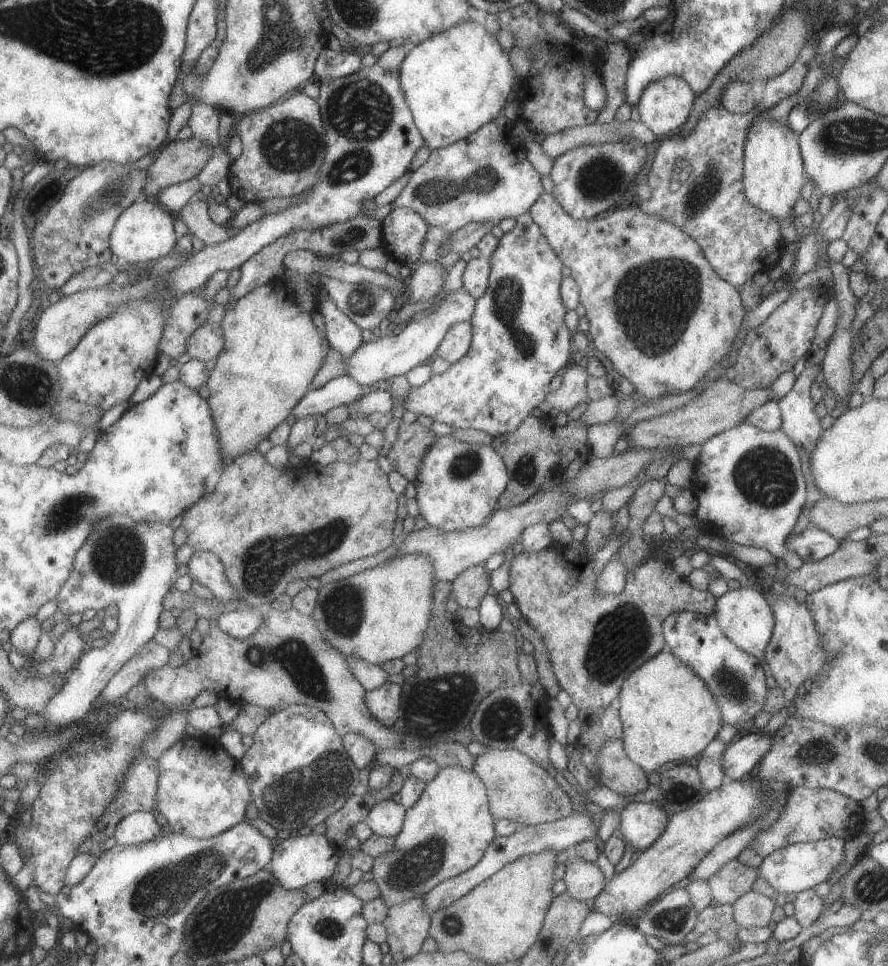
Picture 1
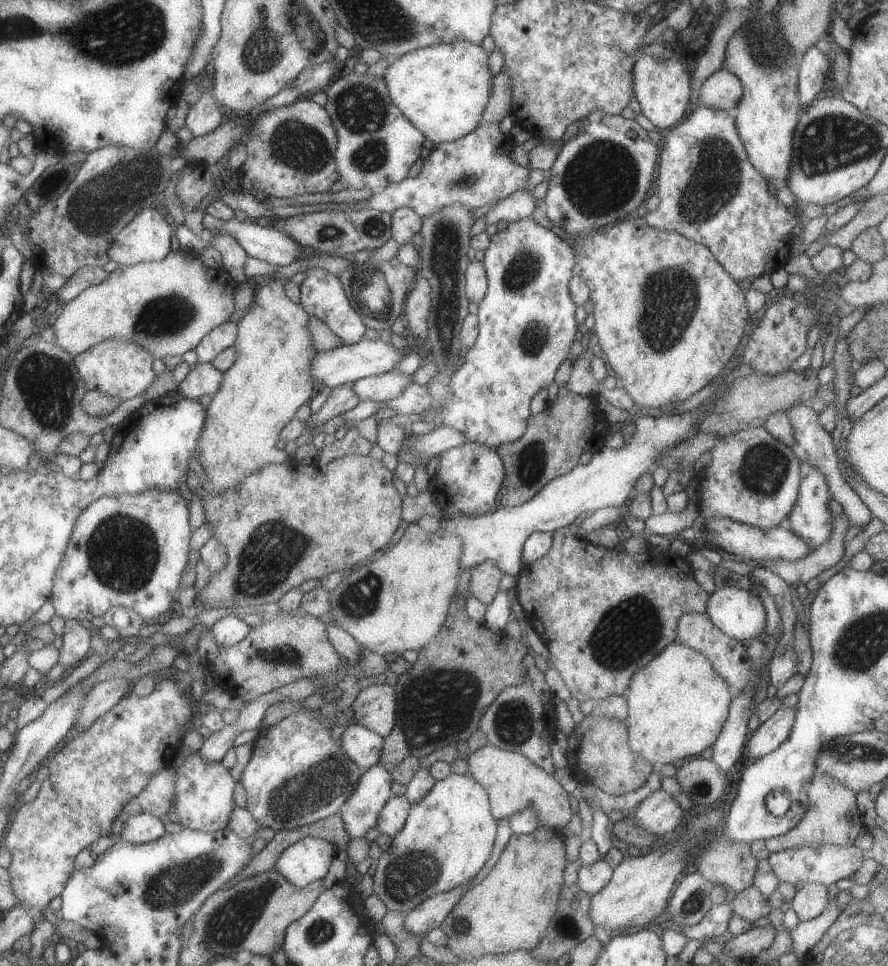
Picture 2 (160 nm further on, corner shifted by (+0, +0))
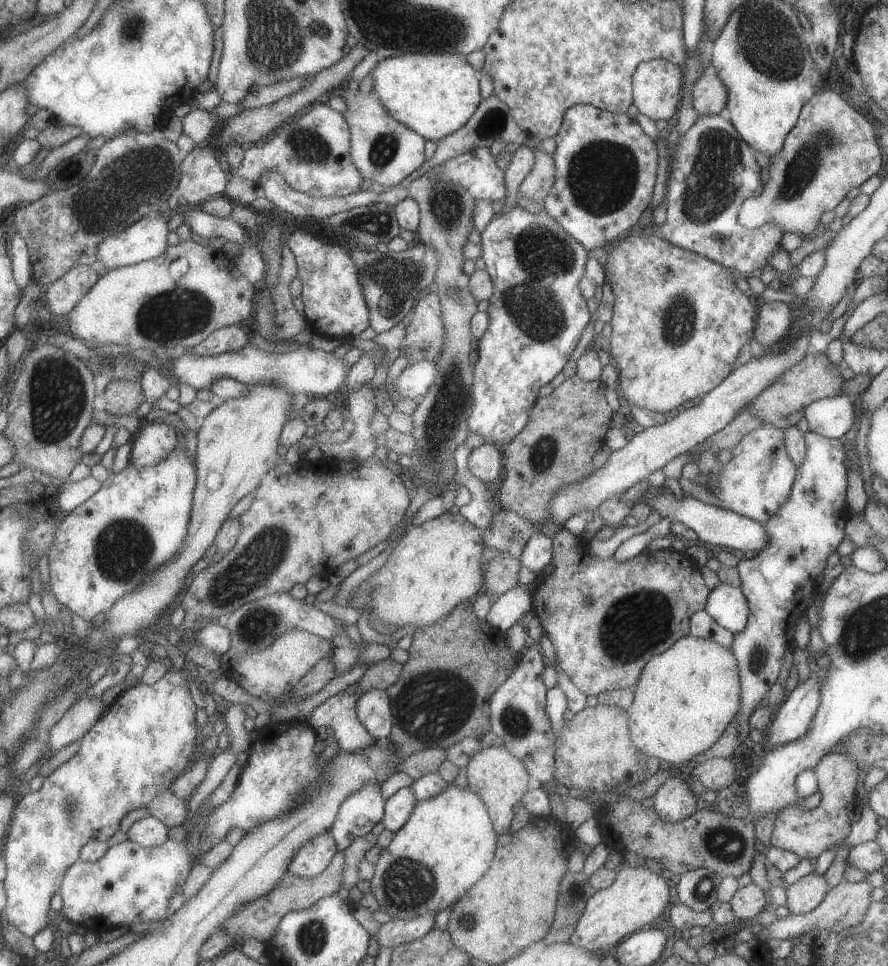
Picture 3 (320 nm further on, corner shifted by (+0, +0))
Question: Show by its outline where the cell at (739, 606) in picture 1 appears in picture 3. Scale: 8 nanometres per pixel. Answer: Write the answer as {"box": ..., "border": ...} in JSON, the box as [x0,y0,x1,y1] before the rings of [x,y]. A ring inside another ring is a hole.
{"box":[704,584,748,635],"border":[[[719,584],[709,592],[704,612],[733,635],[742,632],[748,618],[748,605],[740,588]]]}

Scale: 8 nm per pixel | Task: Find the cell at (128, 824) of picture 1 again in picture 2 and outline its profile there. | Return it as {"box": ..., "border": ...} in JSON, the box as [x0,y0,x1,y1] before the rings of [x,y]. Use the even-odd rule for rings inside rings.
{"box":[120,813,166,843],"border":[[[149,813],[131,815],[124,823],[120,836],[128,843],[148,843],[166,833],[163,826],[163,820]]]}

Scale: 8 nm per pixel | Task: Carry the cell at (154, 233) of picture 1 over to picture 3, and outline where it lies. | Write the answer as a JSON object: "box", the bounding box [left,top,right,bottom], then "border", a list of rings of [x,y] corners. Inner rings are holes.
{"box":[97,216,167,271],"border":[[[145,216],[117,236],[107,238],[97,246],[97,268],[109,271],[161,256],[167,246],[166,225],[161,216]]]}

